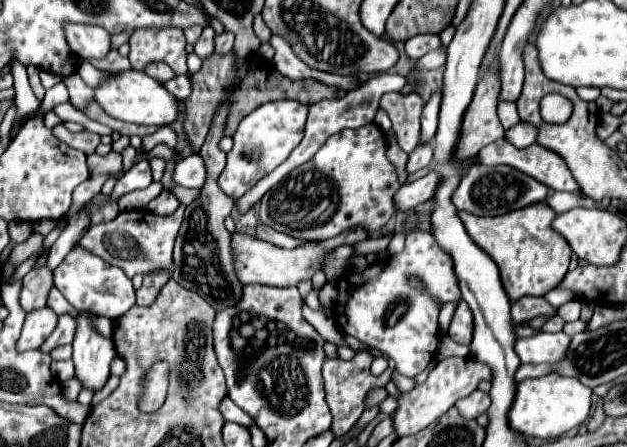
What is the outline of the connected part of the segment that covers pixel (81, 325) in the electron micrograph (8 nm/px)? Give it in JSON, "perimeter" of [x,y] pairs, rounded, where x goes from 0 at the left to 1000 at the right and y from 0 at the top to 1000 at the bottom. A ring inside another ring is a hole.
{"perimeter":[[[142,700],[123,709],[123,749],[116,763],[120,848],[148,879],[161,875],[174,848],[174,812],[183,799],[177,758],[161,754],[142,714]]]}

